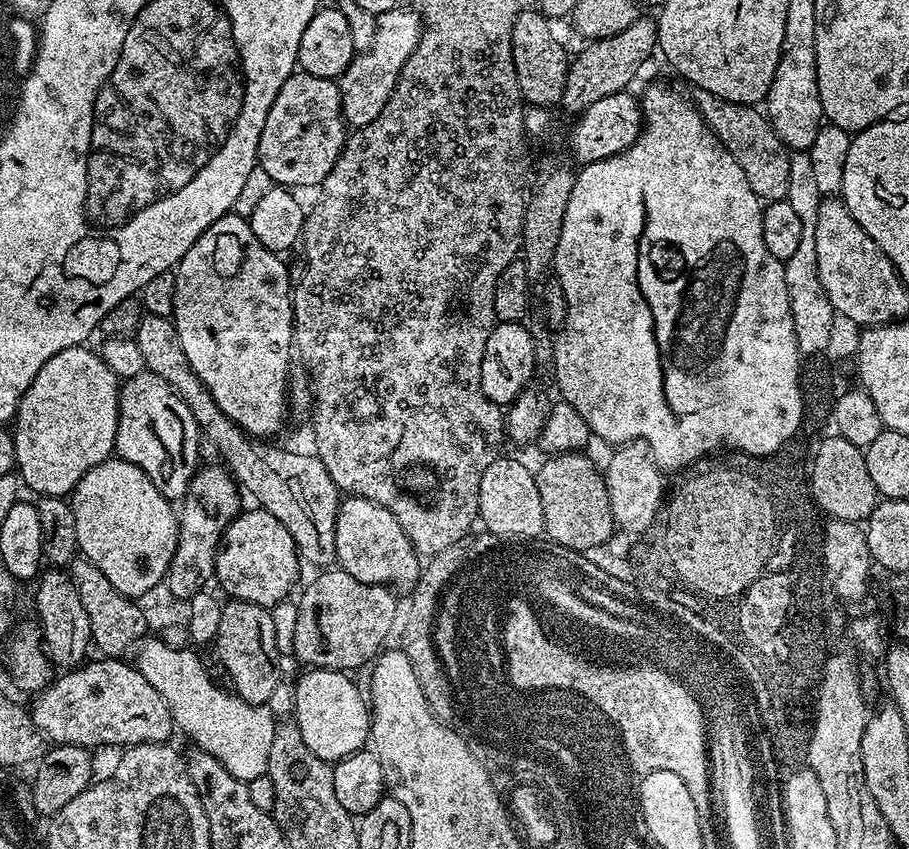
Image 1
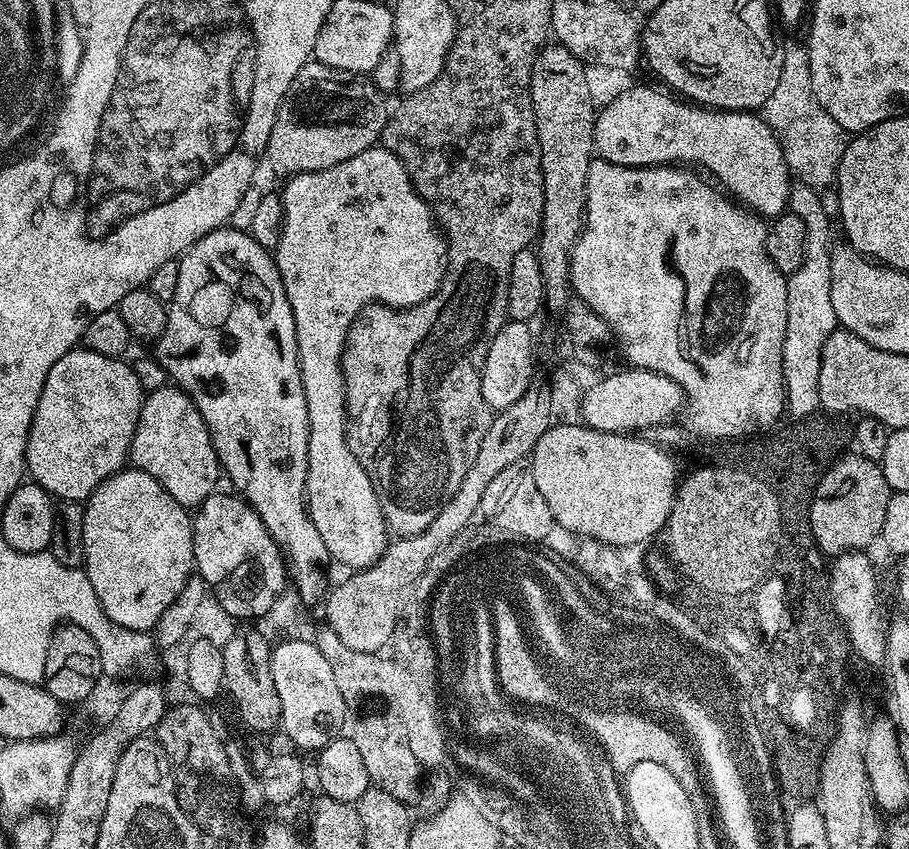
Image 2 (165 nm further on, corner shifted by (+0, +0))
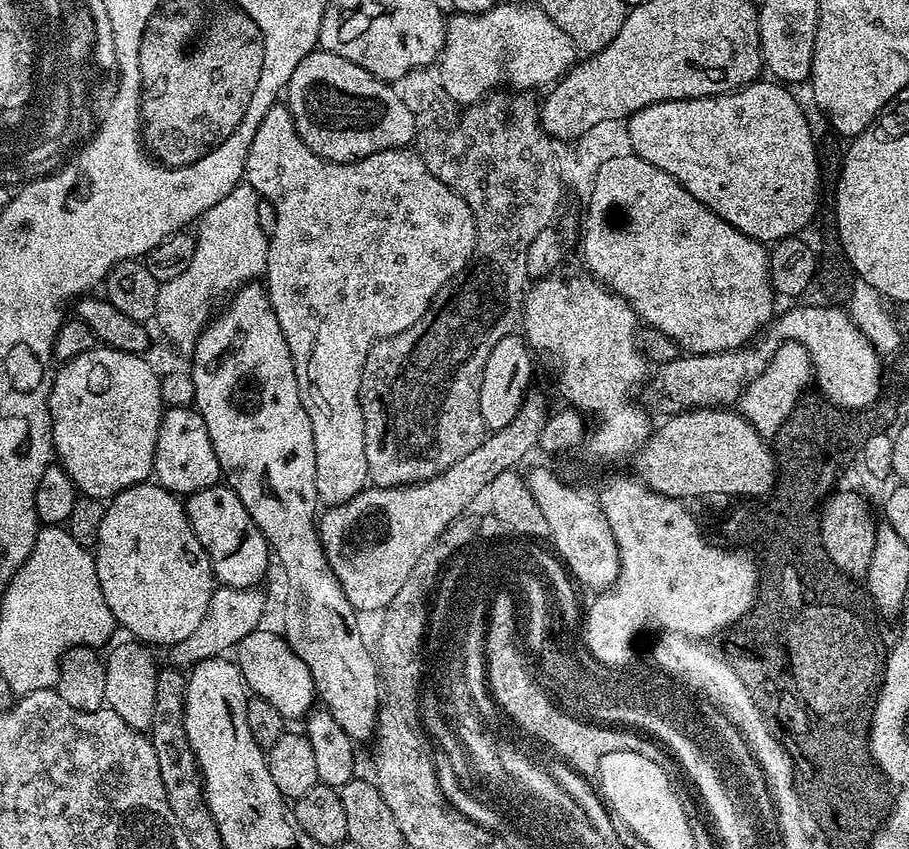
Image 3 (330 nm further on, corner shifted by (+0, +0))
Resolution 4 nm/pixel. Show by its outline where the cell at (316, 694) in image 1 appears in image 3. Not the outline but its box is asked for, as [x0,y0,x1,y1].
[234,630,317,722]

